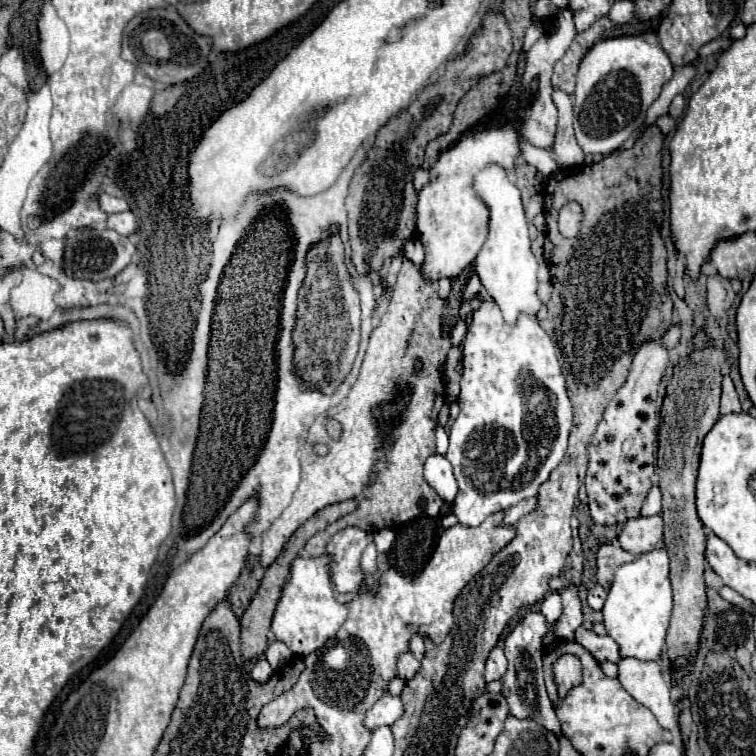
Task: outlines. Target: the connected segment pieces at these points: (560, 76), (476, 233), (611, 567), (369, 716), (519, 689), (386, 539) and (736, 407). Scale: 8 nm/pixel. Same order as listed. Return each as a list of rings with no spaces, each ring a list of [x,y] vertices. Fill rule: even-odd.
[[[603,16],[589,30],[579,32],[575,36],[575,40],[567,48],[565,56],[561,60],[557,60],[557,64],[555,64],[555,70],[553,70],[553,86],[555,88],[561,88],[567,94],[575,92],[575,76],[577,76],[577,68],[579,68],[581,58],[597,42],[597,38],[601,36],[601,32],[609,30],[611,26],[613,26],[613,22]]]
[[[505,124],[501,128],[489,128],[489,130],[461,136],[461,140],[455,146],[441,152],[439,160],[429,170],[431,180],[419,190],[419,202],[417,202],[417,236],[425,250],[425,260],[419,266],[419,270],[421,270],[421,276],[425,278],[425,282],[435,282],[441,278],[455,280],[461,274],[461,270],[475,260],[475,256],[481,250],[481,244],[485,242],[489,212],[487,212],[485,204],[481,204],[481,200],[477,200],[477,196],[473,196],[471,180],[489,162],[501,164],[503,168],[515,166],[517,156],[519,156],[519,134],[513,124]]]
[[[617,542],[611,544],[603,544],[597,550],[597,582],[609,590],[611,582],[613,582],[613,574],[615,570],[623,564],[623,562],[631,562],[635,560],[635,556],[631,552],[625,552]]]
[[[381,696],[371,710],[367,710],[363,726],[367,730],[375,730],[377,726],[385,726],[385,724],[393,724],[397,718],[401,718],[403,712],[403,704],[401,698],[393,698],[393,696]]]
[[[527,612],[515,624],[515,628],[507,634],[507,638],[505,638],[505,656],[507,656],[509,666],[507,666],[507,672],[503,676],[501,694],[505,696],[505,700],[509,704],[509,712],[513,716],[517,716],[517,718],[535,718],[541,726],[545,726],[551,732],[555,732],[557,736],[561,736],[559,720],[555,716],[553,704],[547,696],[545,682],[543,682],[543,644],[541,644],[541,638],[547,630],[549,630],[549,624],[541,614]]]
[[[389,528],[377,530],[377,532],[375,532],[375,546],[377,546],[377,552],[389,552],[393,540],[395,540],[393,530],[389,530]]]
[[[723,376],[723,394],[721,394],[721,414],[741,412],[741,402],[735,392],[733,380],[729,376]]]

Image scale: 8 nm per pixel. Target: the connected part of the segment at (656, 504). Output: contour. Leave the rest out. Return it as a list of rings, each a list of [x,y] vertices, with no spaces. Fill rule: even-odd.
[[[653,486],[641,508],[641,516],[655,516],[659,512],[661,512],[661,492],[657,486]]]

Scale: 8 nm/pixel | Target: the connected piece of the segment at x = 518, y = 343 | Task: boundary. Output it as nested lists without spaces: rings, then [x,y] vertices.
[[[493,298],[483,300],[469,320],[461,346],[461,368],[461,412],[449,430],[447,450],[447,460],[453,464],[459,486],[453,500],[453,514],[463,526],[479,526],[489,514],[537,496],[539,486],[565,458],[567,438],[573,428],[573,406],[565,390],[555,342],[533,316],[519,314],[517,324],[507,324]]]

